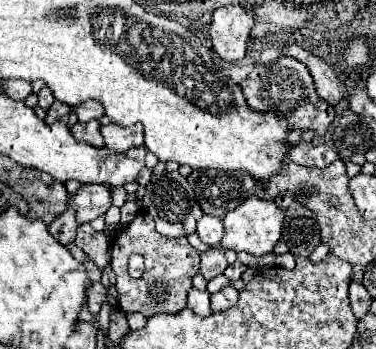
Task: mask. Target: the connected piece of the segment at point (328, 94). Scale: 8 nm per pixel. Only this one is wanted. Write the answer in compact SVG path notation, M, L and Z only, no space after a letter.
M295 44L283 48L283 54L289 54L293 58L297 58L299 62L303 62L309 68L309 72L311 72L311 76L315 80L315 86L317 86L319 96L325 102L329 102L331 106L337 106L347 96L347 92L343 90L339 78L331 70L331 66L325 64L325 62L321 62L317 56L309 54L307 50L303 50L301 46L295 46Z

